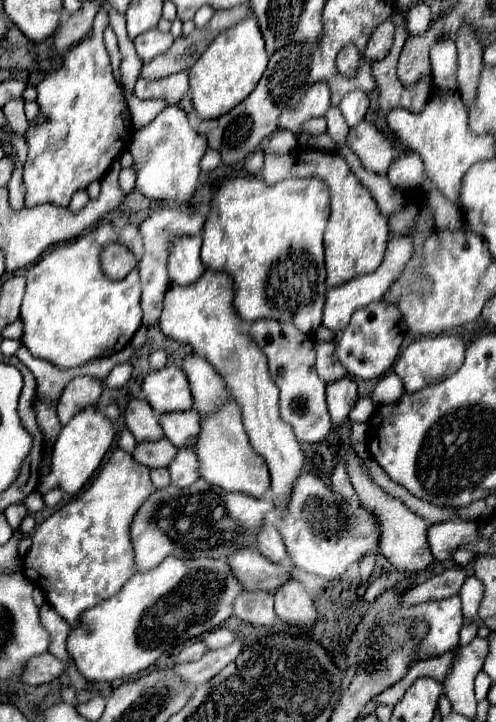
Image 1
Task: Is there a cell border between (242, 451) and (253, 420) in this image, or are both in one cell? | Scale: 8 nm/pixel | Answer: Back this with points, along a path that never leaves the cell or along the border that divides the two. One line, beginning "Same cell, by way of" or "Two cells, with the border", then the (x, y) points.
Two cells, with the border (232, 398), (240, 405), (241, 419), (252, 448), (268, 465), (271, 478), (269, 494)

